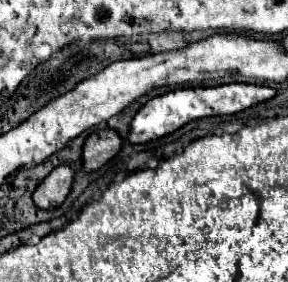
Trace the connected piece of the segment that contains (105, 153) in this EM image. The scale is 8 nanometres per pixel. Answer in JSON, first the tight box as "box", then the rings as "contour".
{"box":[82,129,122,171],"contour":[[[100,129],[88,135],[82,149],[82,167],[84,171],[96,171],[108,163],[122,147],[122,139],[114,129]]]}

